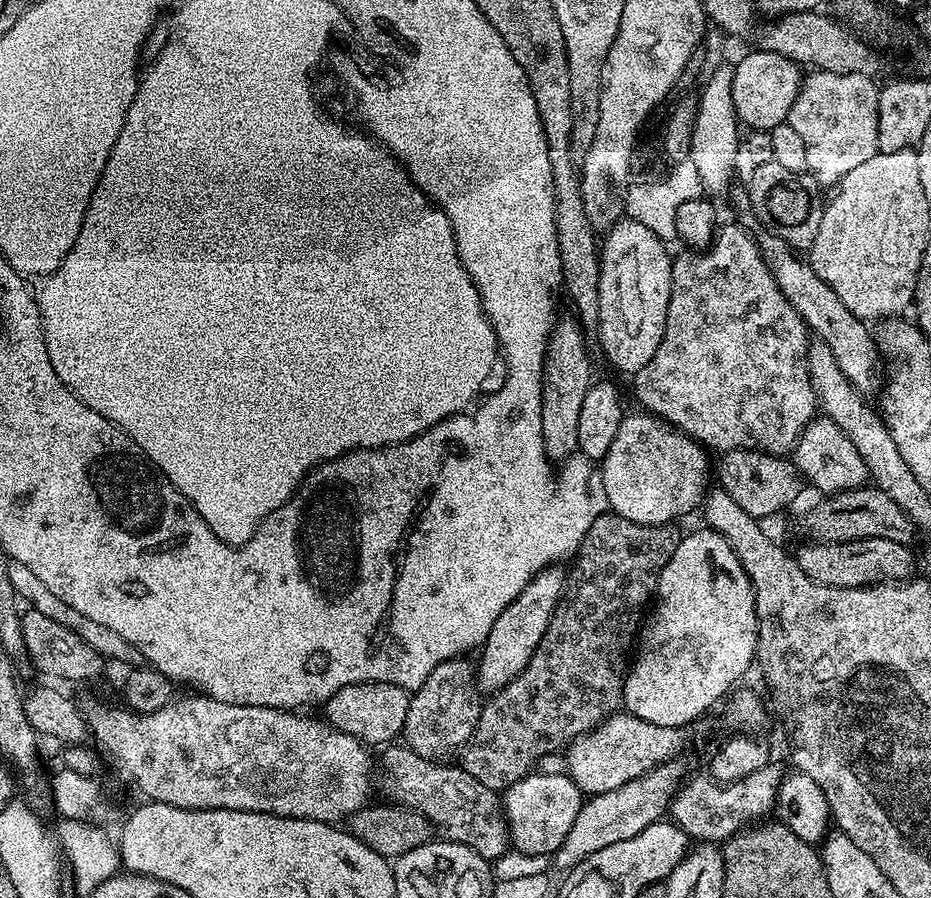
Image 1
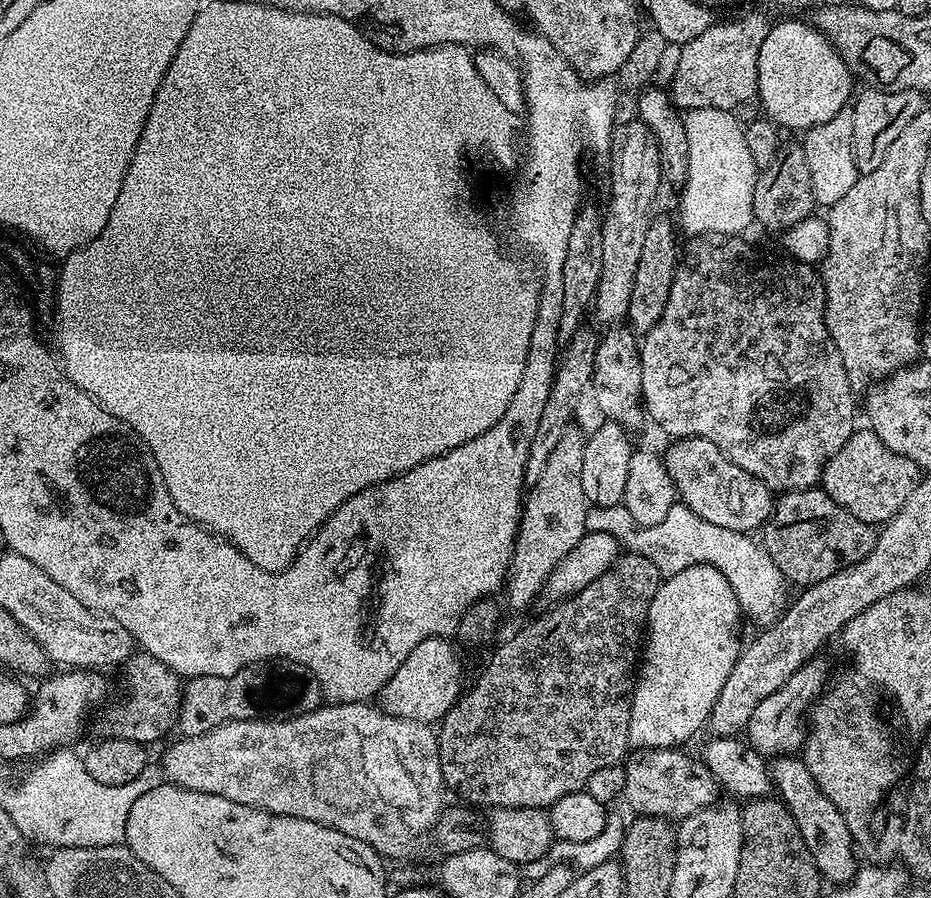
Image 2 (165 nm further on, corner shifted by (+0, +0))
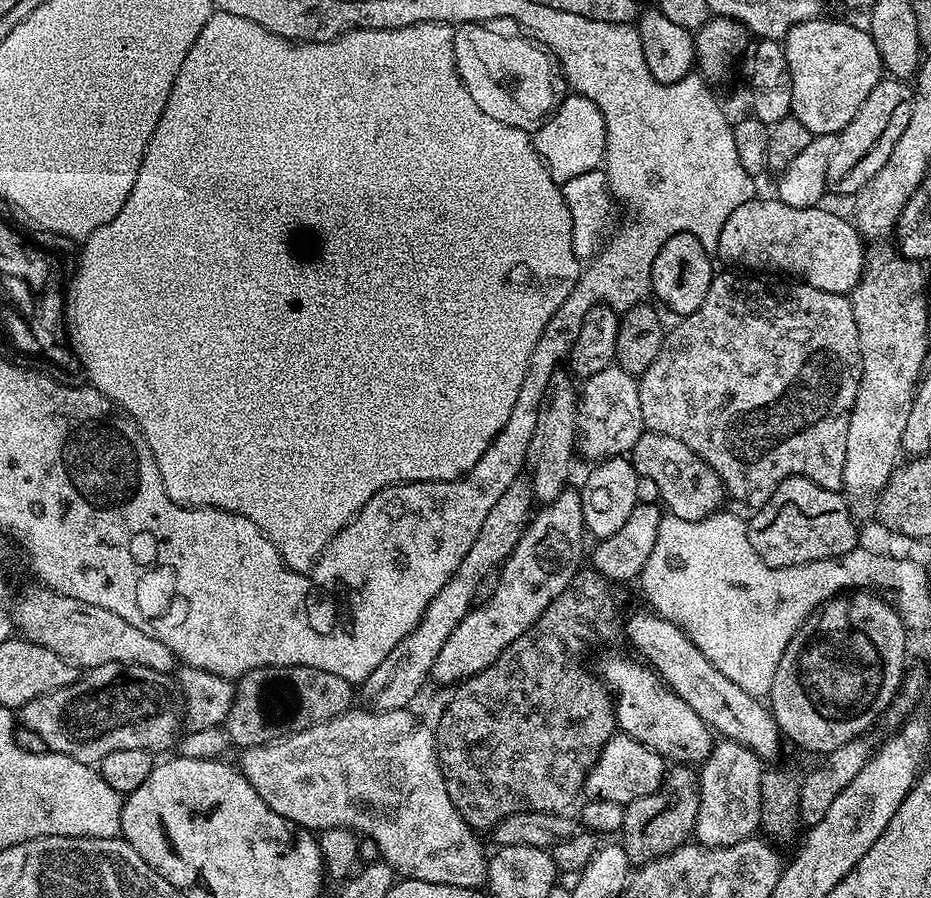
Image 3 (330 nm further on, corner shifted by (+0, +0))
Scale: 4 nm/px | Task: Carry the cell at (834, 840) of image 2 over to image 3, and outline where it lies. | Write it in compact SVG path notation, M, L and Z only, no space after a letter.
M645 608L645 610L636 611L629 618L627 615L624 622L624 634L625 637L628 636L631 644L641 653L638 654L649 664L649 667L672 689L674 694L678 694L678 698L682 702L686 702L690 706L690 710L694 710L694 714L698 714L698 718L702 718L704 724L715 729L723 739L733 740L742 746L746 746L751 752L756 753L761 761L775 761L772 759L780 752L782 733L780 727L776 725L776 719L772 716L769 705L763 699L751 696L749 692L742 690L742 686L738 686L738 682L730 682L730 678L727 678L726 674L722 674L694 646L692 640L683 632L683 629L677 627L671 620Z

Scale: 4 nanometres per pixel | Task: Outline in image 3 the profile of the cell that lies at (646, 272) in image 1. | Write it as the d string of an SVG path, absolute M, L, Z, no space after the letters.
M615 366L583 381L576 406L576 450L581 457L584 455L586 459L592 460L591 462L599 462L609 460L612 456L631 453L634 442L638 442L638 438L646 430L642 422L642 406L638 402L639 389L637 377L626 374L626 370Z

